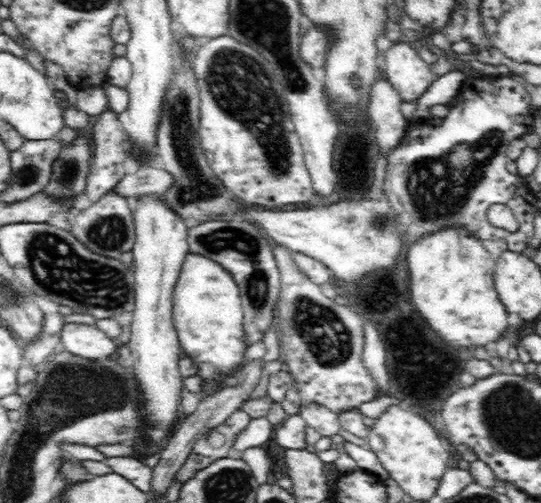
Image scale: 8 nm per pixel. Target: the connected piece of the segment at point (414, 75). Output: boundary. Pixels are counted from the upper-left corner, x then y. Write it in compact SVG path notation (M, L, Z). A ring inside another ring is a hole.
M402 39L386 49L381 70L402 100L416 100L436 78L429 64L420 57L416 45Z

